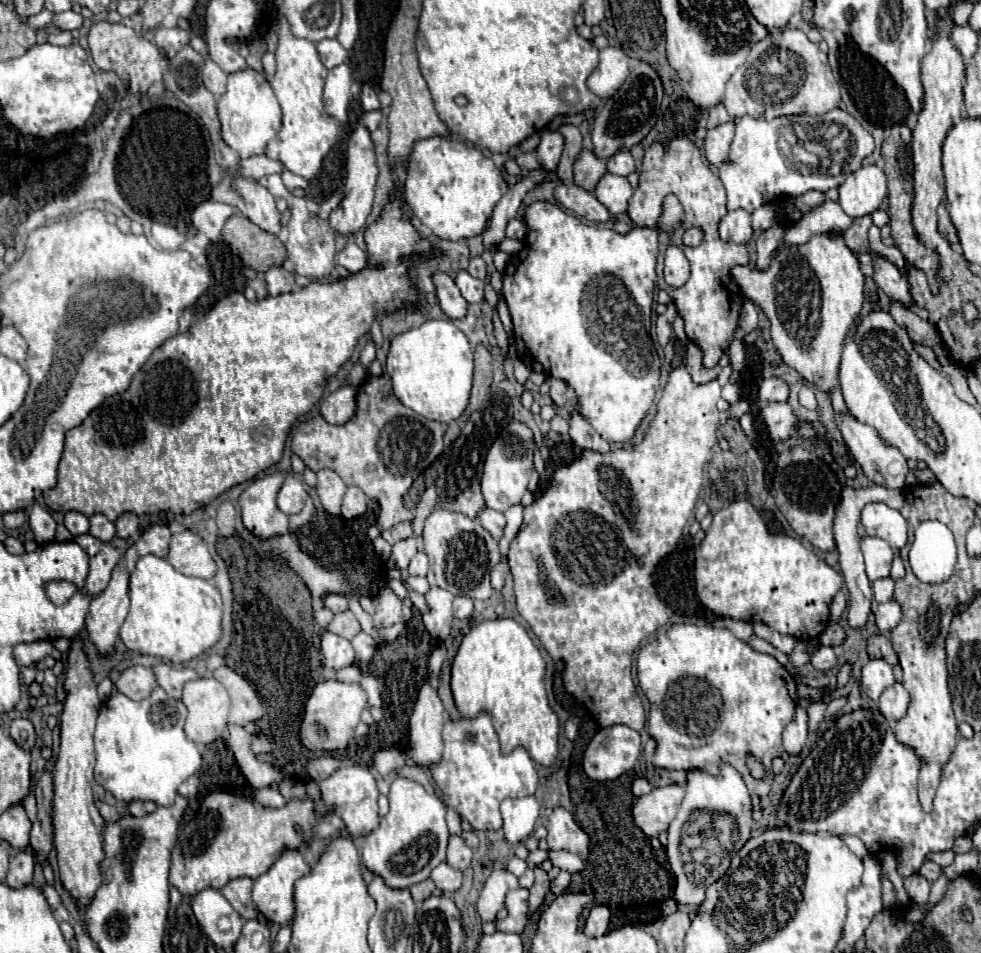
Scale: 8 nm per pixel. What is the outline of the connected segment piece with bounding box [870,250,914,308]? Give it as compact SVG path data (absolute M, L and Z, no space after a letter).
M870 250L870 256L872 256L872 266L874 266L872 278L874 278L876 286L882 288L882 292L888 294L888 298L892 302L900 302L906 308L912 306L914 298L910 294L910 282L908 282L906 270L898 268L894 262L890 262L888 258L884 258L872 250Z

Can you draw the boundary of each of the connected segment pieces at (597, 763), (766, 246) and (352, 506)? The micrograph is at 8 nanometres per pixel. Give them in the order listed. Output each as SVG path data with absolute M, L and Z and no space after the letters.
M628 726L602 728L584 750L584 772L592 780L616 780L634 768L640 748L636 730Z
M774 224L772 228L764 230L758 240L756 240L756 248L758 248L758 260L756 260L756 268L758 270L766 270L770 266L768 256L774 252L774 248L780 244L780 236L784 234L784 226L782 224Z
M350 486L344 494L344 502L342 502L342 516L344 518L356 518L362 516L366 512L366 496L360 488Z

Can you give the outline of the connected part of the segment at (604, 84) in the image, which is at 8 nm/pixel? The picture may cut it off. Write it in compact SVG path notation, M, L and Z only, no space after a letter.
M608 46L600 50L598 66L588 76L588 88L600 98L610 98L624 84L628 74L628 56L622 52L622 48Z

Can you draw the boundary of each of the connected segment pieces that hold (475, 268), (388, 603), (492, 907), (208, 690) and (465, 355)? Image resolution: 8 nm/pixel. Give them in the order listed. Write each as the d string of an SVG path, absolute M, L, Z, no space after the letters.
M476 256L476 258L472 258L472 260L470 260L468 274L470 274L470 276L474 276L474 278L480 278L480 280L484 280L484 278L486 278L486 264L484 264L484 260L482 260L480 256Z
M384 588L378 596L378 606L374 614L374 628L388 628L402 622L402 602L390 588Z
M506 868L492 870L492 874L486 878L480 898L478 898L478 914L480 914L482 922L494 922L498 910L504 908L506 894L516 888L520 888L518 876L514 876Z
M198 678L184 686L182 702L188 708L184 732L194 744L212 744L228 726L230 698L216 678Z
M448 318L426 320L424 324L398 334L388 352L386 372L392 378L398 400L428 420L450 424L468 406L472 388L472 348L464 332Z

